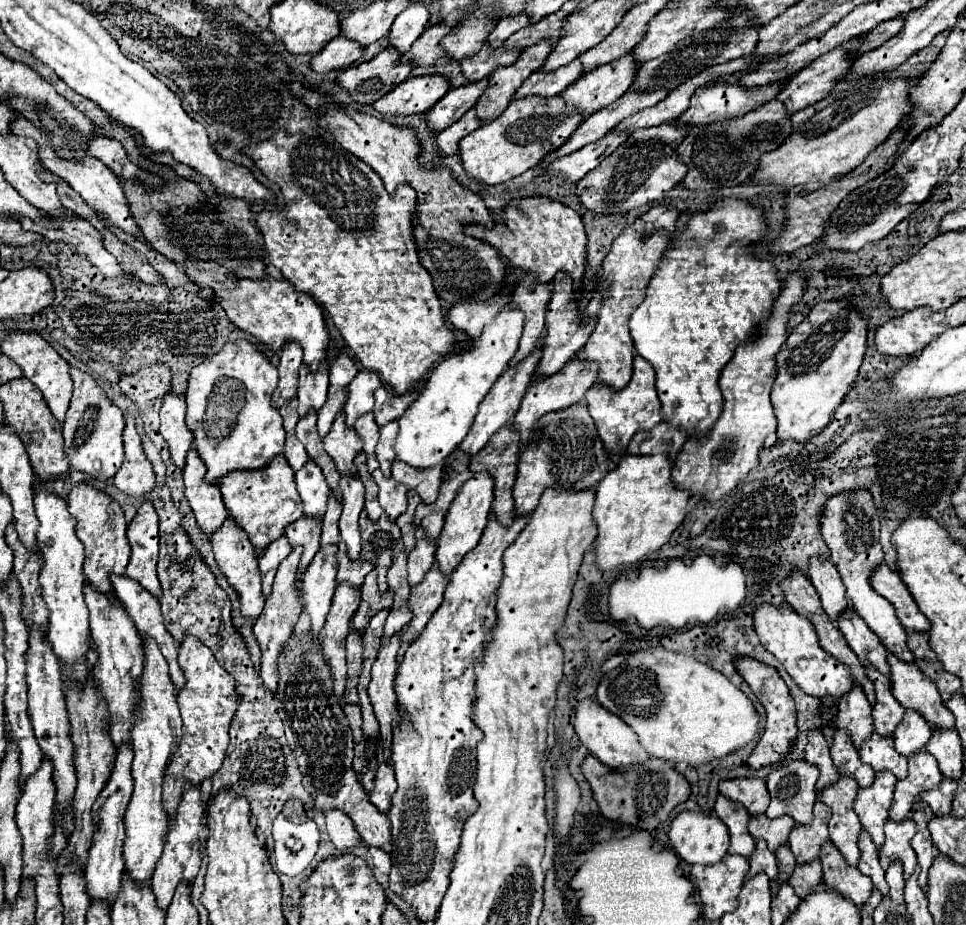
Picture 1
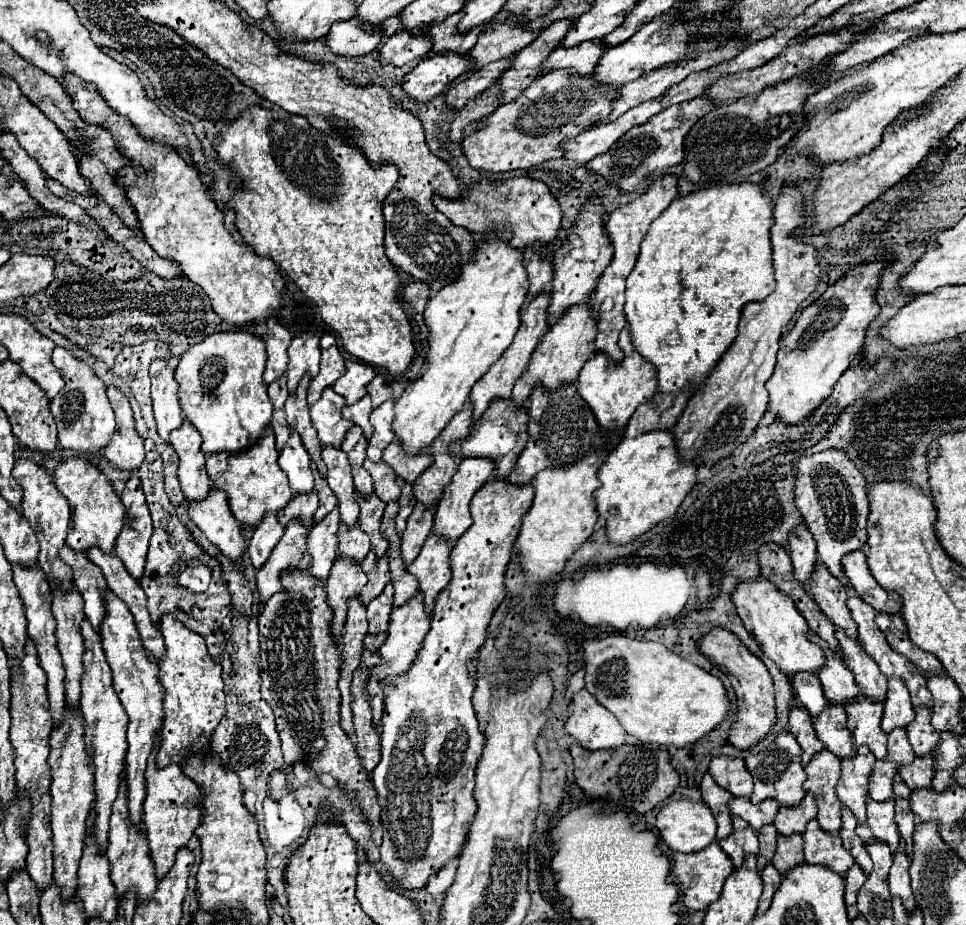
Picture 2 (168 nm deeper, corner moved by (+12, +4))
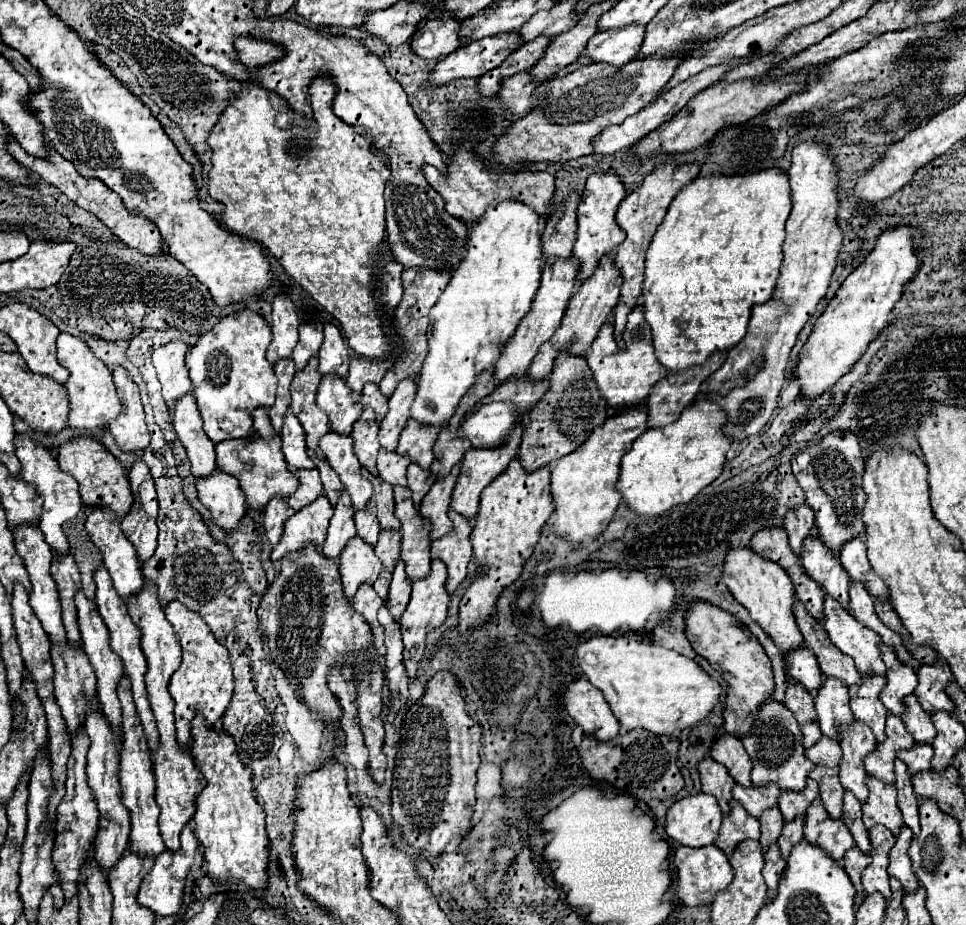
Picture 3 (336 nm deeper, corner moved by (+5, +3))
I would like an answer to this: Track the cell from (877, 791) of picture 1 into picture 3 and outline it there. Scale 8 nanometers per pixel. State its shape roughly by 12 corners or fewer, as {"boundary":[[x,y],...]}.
{"boundary":[[862,722],[844,726],[840,784],[868,798],[864,756],[876,738]]}

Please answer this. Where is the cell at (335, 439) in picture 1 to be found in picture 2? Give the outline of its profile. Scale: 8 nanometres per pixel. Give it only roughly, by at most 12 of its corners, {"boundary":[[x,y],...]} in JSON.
{"boundary":[[331,387],[311,407],[321,447],[341,447],[351,421]]}

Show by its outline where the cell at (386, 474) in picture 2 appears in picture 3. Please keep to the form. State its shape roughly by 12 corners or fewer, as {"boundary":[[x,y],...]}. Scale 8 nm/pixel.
{"boundary":[[378,450],[380,478],[392,486],[406,486],[410,460]]}

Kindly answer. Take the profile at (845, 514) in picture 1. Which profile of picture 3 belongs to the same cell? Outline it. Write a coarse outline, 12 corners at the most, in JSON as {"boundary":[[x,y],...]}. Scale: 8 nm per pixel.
{"boundary":[[832,432],[792,456],[838,556],[862,536],[864,456],[856,434]]}

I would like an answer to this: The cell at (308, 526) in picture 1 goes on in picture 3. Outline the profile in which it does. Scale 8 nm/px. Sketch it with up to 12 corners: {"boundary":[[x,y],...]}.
{"boundary":[[316,468],[296,470],[300,486],[288,498],[294,510],[322,494]]}

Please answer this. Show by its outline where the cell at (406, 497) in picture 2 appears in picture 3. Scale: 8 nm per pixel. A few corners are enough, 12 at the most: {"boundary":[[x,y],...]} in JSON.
{"boundary":[[408,466],[408,488],[416,508],[436,482],[436,474]]}

